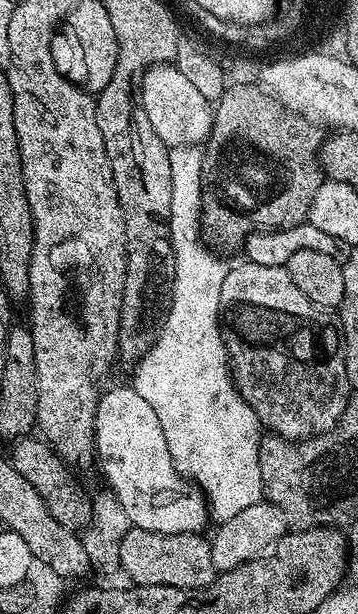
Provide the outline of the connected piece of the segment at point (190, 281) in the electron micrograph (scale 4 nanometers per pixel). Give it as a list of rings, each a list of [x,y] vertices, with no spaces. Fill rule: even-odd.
[[[196,145],[175,146],[170,149],[171,160],[171,212],[169,213],[169,239],[173,245],[173,289],[167,313],[156,331],[149,351],[136,363],[131,385],[159,416],[159,428],[167,440],[167,452],[175,464],[178,475],[201,489],[212,521],[220,524],[239,516],[243,508],[262,501],[259,448],[263,427],[251,404],[237,389],[225,341],[221,338],[221,293],[227,262],[203,241],[201,228],[201,159],[202,151]]]

